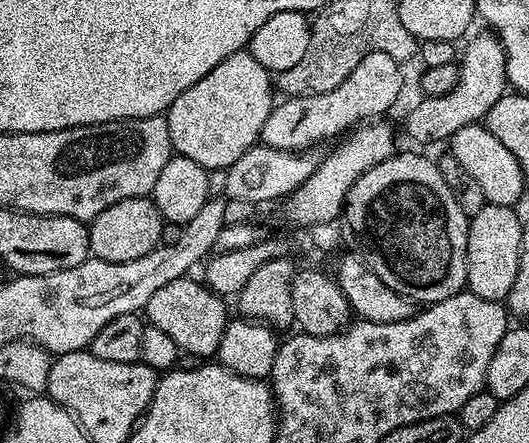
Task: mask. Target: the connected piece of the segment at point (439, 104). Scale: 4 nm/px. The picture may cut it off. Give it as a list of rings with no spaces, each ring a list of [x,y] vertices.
[[[482,30],[479,36],[474,36],[463,47],[460,52],[460,63],[458,64],[458,81],[456,86],[448,94],[443,96],[428,96],[419,99],[419,104],[406,116],[406,136],[414,144],[438,144],[449,141],[456,130],[464,130],[464,126],[485,121],[488,110],[496,106],[496,102],[507,91],[508,81],[506,78],[506,59],[504,50],[500,46],[498,37],[489,30]]]

